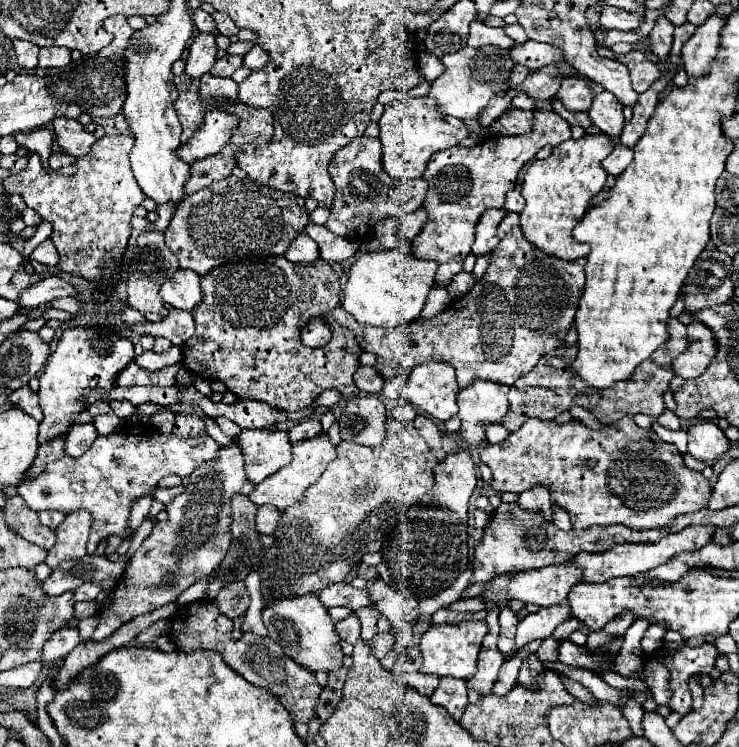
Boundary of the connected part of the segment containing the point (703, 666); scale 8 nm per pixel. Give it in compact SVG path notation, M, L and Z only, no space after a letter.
M704 643L698 647L680 647L678 651L664 651L664 653L652 653L654 659L662 661L670 667L670 689L674 697L670 699L668 707L680 715L686 715L692 711L692 696L688 688L688 681L696 673L710 673L714 669L714 663L722 655L716 645Z

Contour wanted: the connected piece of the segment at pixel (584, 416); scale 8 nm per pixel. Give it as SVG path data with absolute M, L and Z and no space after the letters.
M574 406L572 407L569 412L578 420L582 421L586 426L590 427L591 429L598 430L602 429L602 424L593 416L592 413L587 411L586 409Z

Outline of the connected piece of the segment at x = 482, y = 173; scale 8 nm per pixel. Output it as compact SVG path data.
M536 111L536 119L534 119L534 129L528 135L516 135L516 137L508 137L508 135L494 135L484 139L482 143L474 145L474 147L450 147L446 151L438 151L434 153L434 157L430 159L422 179L428 183L428 193L424 199L424 209L430 213L428 215L428 223L424 225L424 229L414 237L412 241L412 255L418 259L432 259L438 263L438 271L436 271L436 285L438 287L448 287L448 283L452 281L452 277L462 271L462 261L464 257L470 253L470 247L474 243L474 227L480 219L480 215L488 209L488 207L502 207L504 205L504 195L514 189L516 185L516 177L518 171L522 169L522 165L526 165L528 161L532 161L536 157L536 153L544 147L544 145L560 145L560 141L566 141L572 137L570 133L570 125L554 111Z

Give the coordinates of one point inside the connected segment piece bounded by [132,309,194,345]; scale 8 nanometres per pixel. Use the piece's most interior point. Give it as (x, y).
(177, 326)

